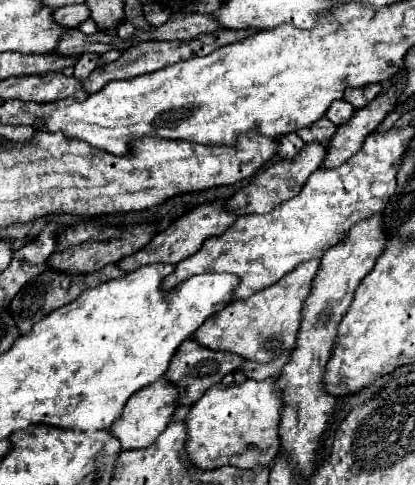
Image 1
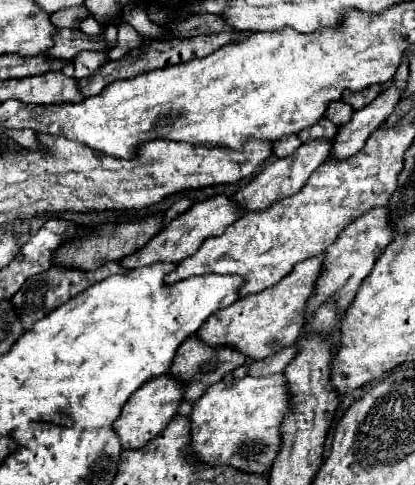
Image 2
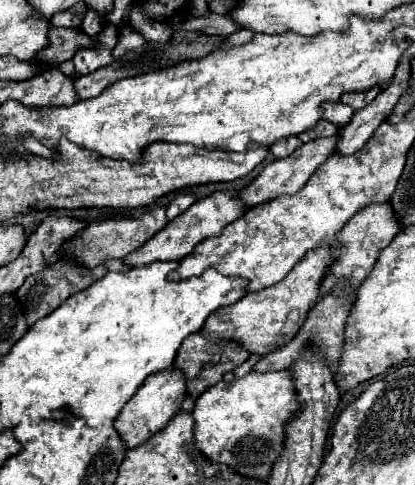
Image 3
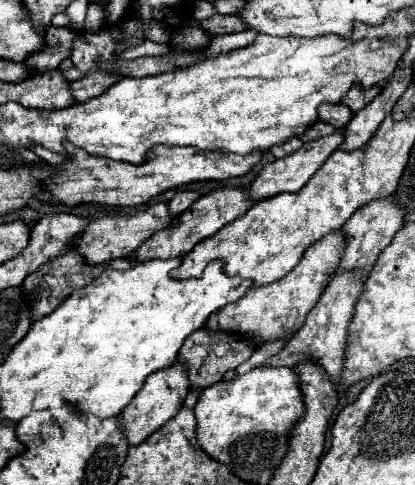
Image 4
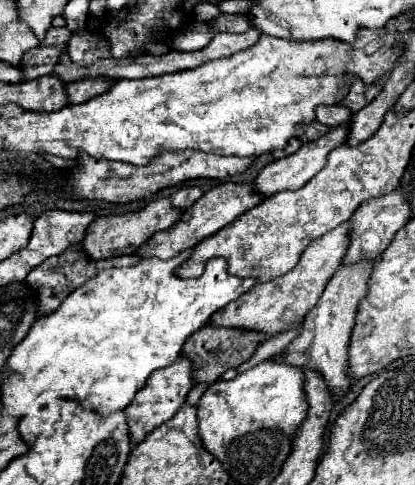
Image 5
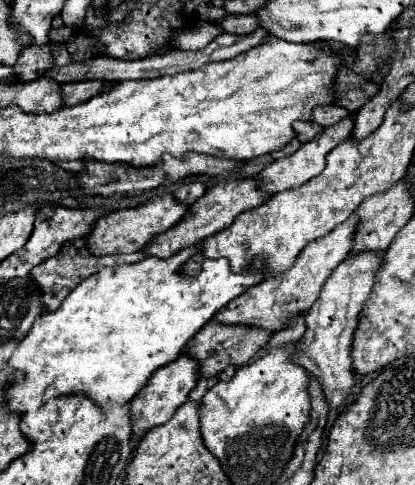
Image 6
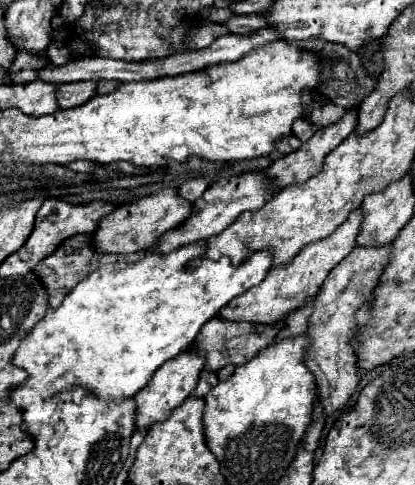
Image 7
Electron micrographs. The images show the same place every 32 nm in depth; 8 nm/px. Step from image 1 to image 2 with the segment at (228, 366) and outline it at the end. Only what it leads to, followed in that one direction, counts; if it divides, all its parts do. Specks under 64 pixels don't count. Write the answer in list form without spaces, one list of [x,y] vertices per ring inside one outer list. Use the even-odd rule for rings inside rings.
[[[190,336],[188,340],[184,340],[184,344],[180,344],[170,372],[174,376],[178,376],[184,384],[184,400],[196,402],[206,392],[206,388],[220,382],[224,378],[224,374],[232,372],[234,368],[238,368],[242,364],[246,364],[246,354],[240,354],[240,350],[234,350],[230,346],[210,346],[204,340],[200,340],[198,336]]]

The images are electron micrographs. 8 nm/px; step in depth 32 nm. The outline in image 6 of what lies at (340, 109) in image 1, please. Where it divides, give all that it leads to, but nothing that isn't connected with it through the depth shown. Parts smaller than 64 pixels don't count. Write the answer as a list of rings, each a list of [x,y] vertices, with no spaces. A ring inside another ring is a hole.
[[[338,104],[318,106],[318,112],[314,112],[312,122],[316,122],[316,124],[320,124],[320,126],[326,128],[326,126],[332,126],[332,124],[336,124],[338,120],[342,120],[346,114],[348,114],[348,110],[342,108],[342,106],[338,106]]]

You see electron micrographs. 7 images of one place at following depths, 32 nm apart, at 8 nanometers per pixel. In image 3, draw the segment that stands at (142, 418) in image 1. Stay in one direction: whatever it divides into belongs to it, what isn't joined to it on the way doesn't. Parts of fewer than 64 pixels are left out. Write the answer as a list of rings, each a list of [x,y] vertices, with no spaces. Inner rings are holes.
[[[172,368],[158,374],[148,376],[148,380],[142,384],[142,388],[132,396],[132,400],[122,408],[120,416],[116,418],[116,430],[120,430],[120,436],[124,438],[128,448],[144,444],[156,430],[162,430],[172,416],[178,414],[180,404],[186,398],[186,376]]]

